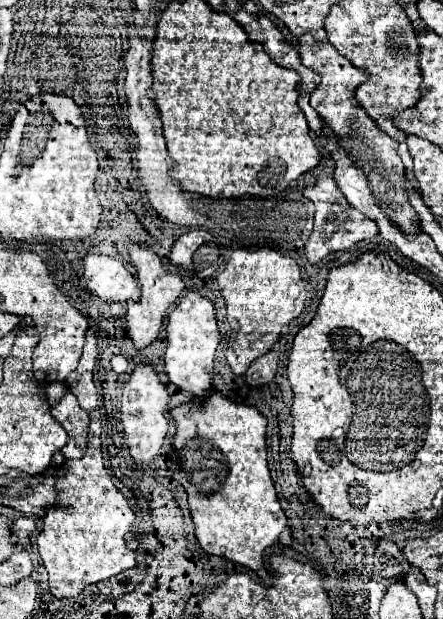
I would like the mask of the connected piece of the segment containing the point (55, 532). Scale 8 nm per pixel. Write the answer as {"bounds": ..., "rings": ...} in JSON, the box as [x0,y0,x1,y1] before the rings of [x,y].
{"bounds":[36,422,136,598],"rings":[[[92,422],[92,428],[88,432],[88,448],[86,456],[80,460],[66,460],[58,472],[56,472],[56,492],[58,492],[57,507],[50,507],[43,517],[42,534],[36,540],[38,552],[42,556],[42,562],[50,574],[50,592],[54,598],[74,598],[78,596],[86,586],[108,580],[122,570],[136,566],[136,556],[132,550],[126,548],[124,536],[134,524],[134,512],[128,506],[128,500],[116,490],[112,484],[112,478],[104,466],[102,450],[100,450],[100,424]]]}

